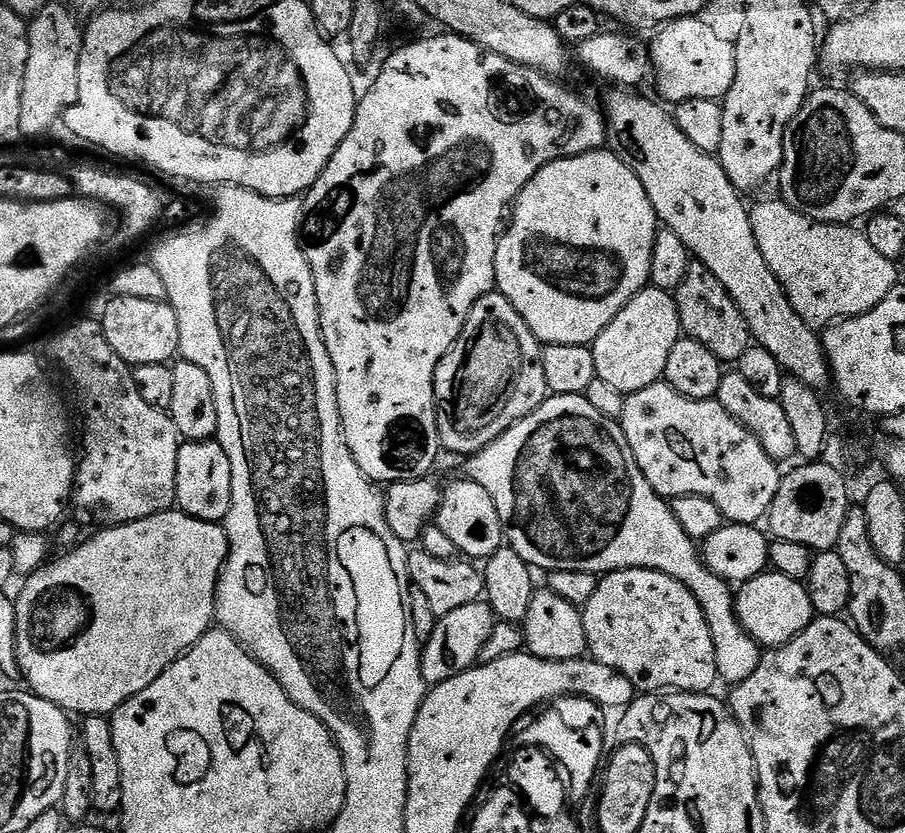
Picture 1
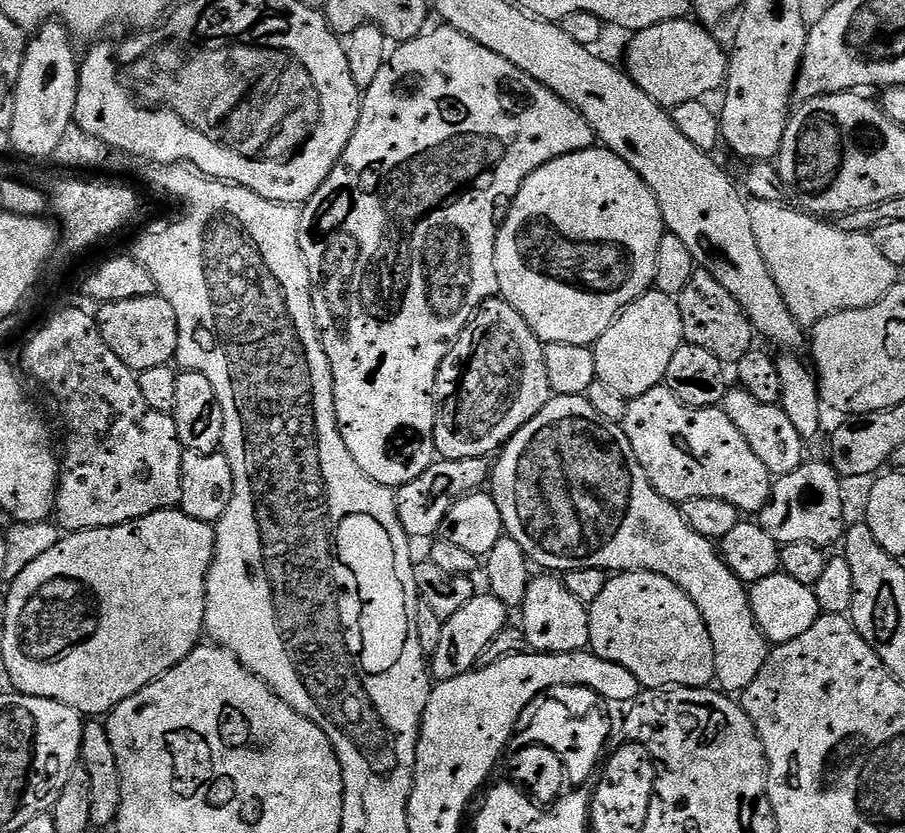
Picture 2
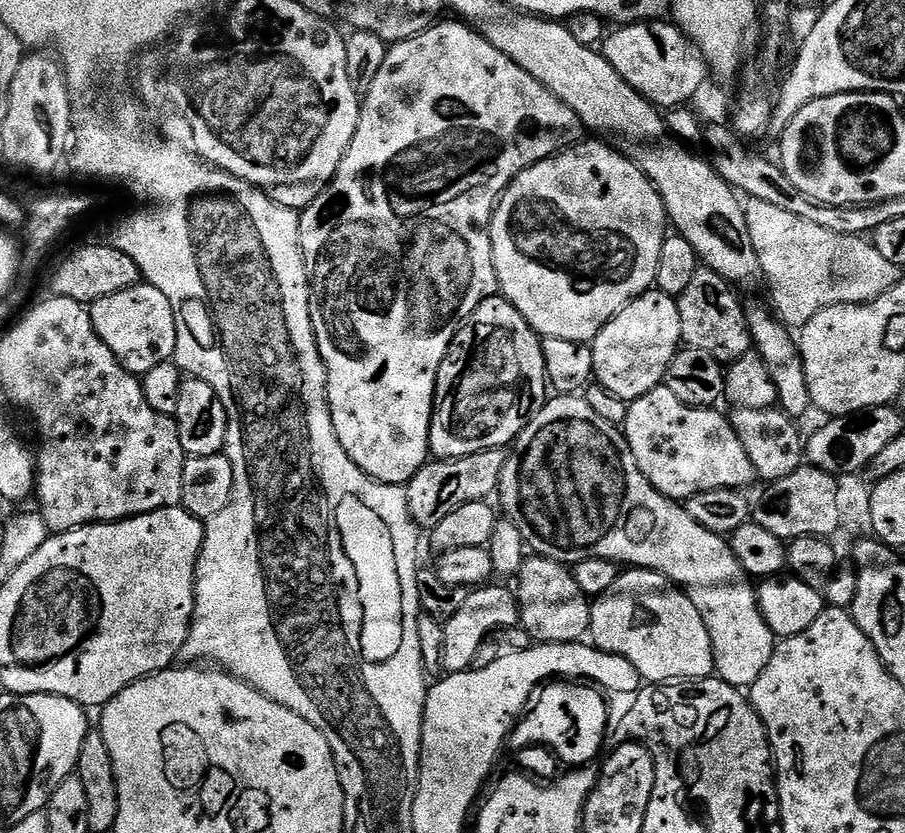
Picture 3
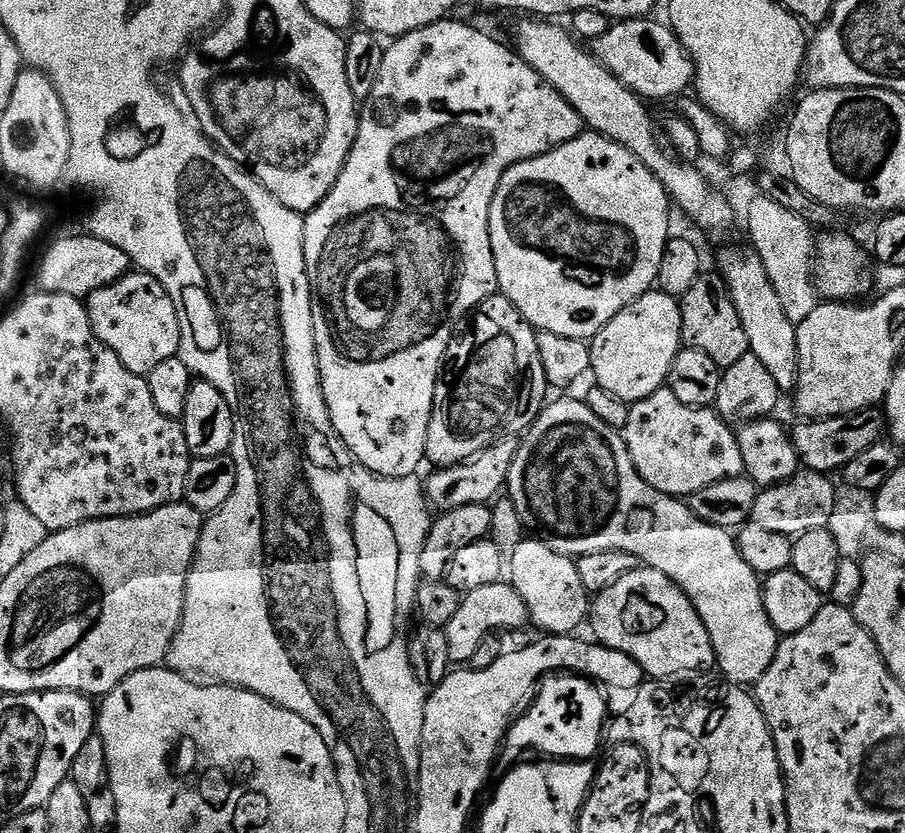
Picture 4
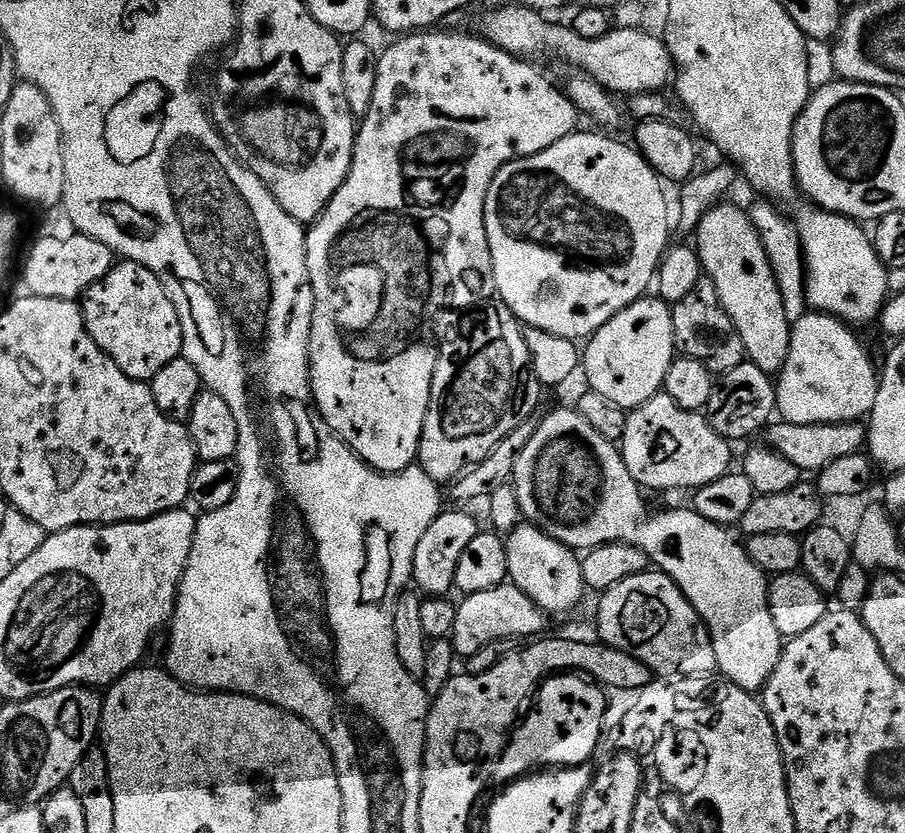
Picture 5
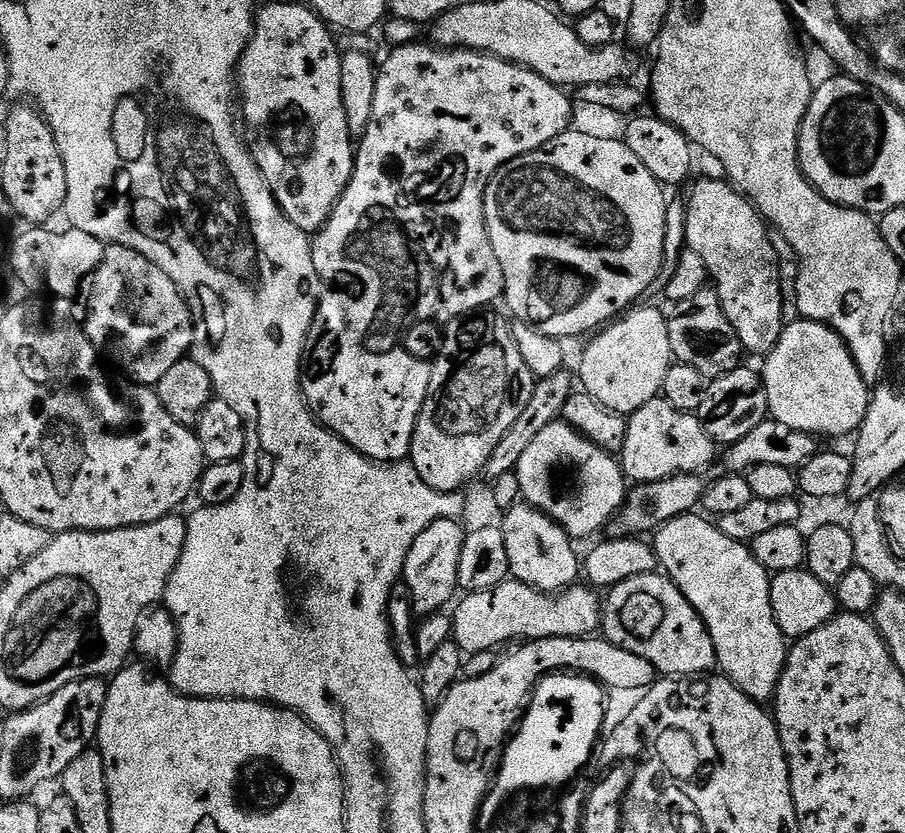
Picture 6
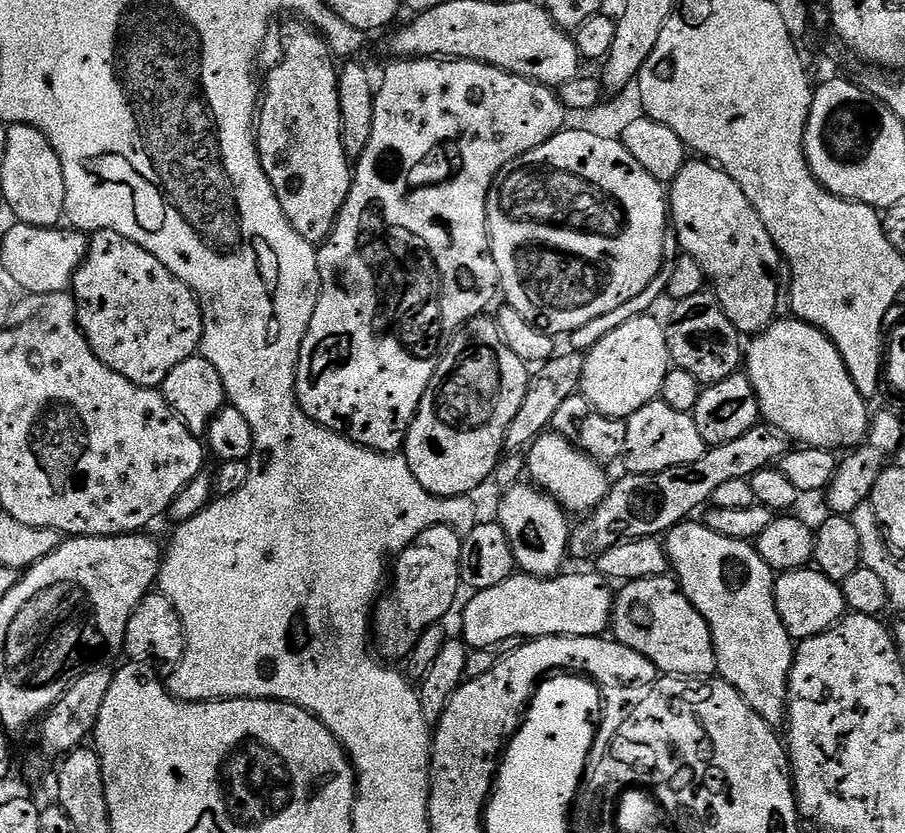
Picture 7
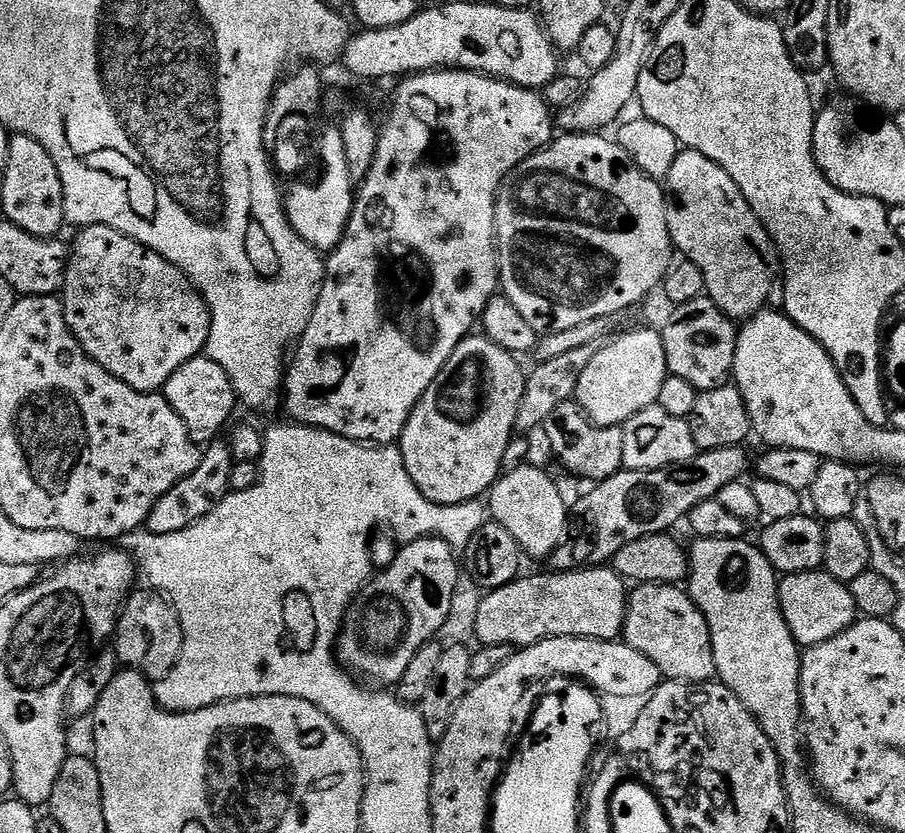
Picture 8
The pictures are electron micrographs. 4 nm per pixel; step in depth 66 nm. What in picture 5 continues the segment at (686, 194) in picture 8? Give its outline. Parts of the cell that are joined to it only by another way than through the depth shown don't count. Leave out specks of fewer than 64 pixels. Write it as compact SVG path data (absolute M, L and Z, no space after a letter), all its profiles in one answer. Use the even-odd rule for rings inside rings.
M721 202L704 213L694 240L707 279L712 279L711 287L720 305L730 314L730 322L742 338L745 357L766 373L780 373L790 354L793 321L788 319L786 306L782 306L782 290L778 290L766 246L762 246L751 215L736 204Z

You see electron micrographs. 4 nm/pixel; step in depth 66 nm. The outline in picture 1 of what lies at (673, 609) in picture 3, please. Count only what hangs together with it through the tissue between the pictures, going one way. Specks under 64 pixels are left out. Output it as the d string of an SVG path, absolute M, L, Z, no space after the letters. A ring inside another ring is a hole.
M627 568L625 572L610 572L597 583L594 598L590 598L590 602L583 605L582 615L591 659L602 662L602 666L610 666L621 672L626 678L630 678L630 682L636 687L637 693L660 694L665 690L675 690L708 694L713 691L712 687L718 684L716 659L714 658L714 638L710 638L710 626L706 622L702 606L698 606L698 598L694 598L692 591L682 582L678 582L661 572L646 570L645 568Z

